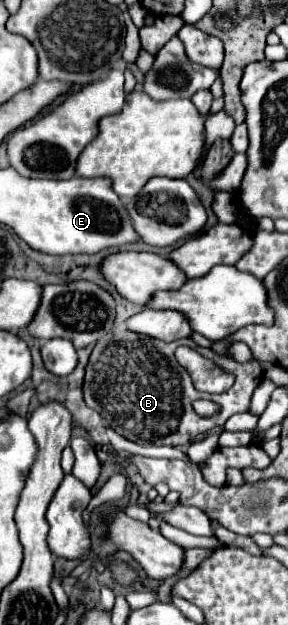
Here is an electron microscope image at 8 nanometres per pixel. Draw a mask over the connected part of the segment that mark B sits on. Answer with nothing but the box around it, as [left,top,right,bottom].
[83,330,263,446]

